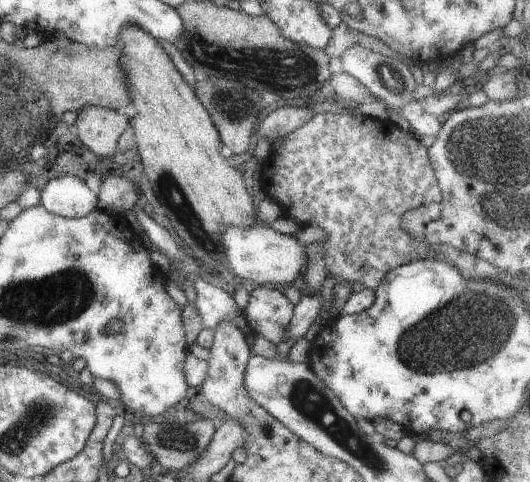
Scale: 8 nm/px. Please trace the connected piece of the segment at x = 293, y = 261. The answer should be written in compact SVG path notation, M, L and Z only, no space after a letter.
M270 225L257 227L225 226L221 243L229 259L228 271L255 281L257 286L298 283L307 267L307 251L295 235L279 233Z

